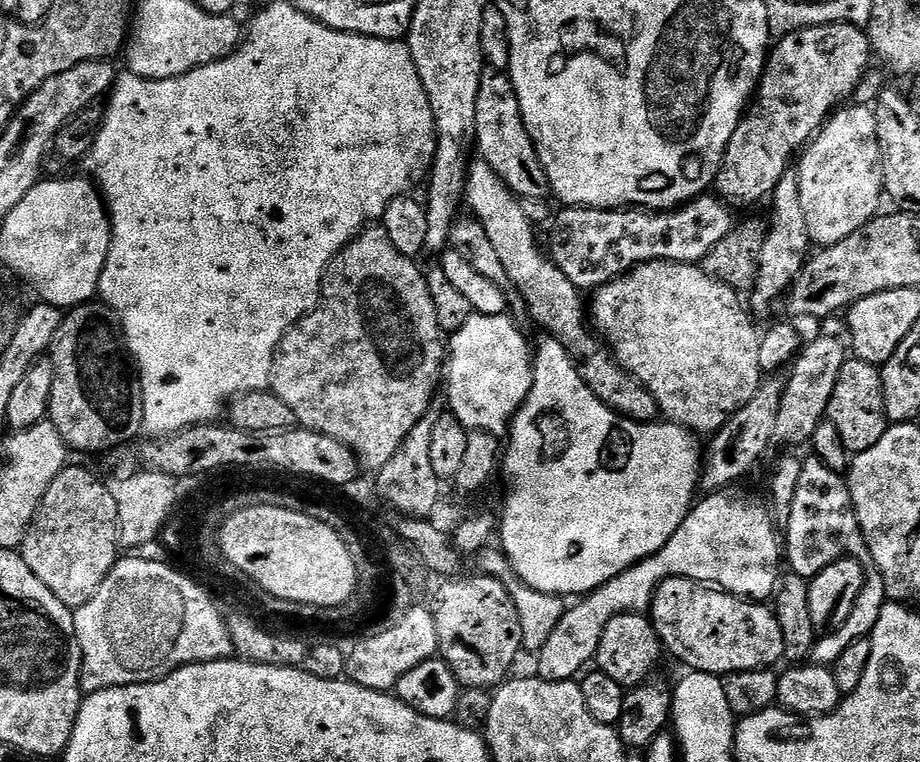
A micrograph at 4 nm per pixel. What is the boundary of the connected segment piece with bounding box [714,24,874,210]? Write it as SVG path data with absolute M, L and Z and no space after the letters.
M850 24L814 26L777 39L768 53L767 60L764 61L764 73L760 76L754 99L740 117L740 125L736 127L726 146L724 161L716 175L715 195L733 210L752 208L759 200L767 201L782 176L789 170L797 153L847 101L844 100L847 96L855 97L856 88L869 71L868 59L873 59L873 56L867 31Z

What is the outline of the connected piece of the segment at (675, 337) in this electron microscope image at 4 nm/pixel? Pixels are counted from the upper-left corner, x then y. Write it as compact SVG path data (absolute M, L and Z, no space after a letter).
M655 260L649 264L640 264L637 268L625 272L618 279L611 280L608 284L602 285L601 288L595 289L593 296L596 297L590 300L590 316L594 321L595 331L601 337L604 335L608 339L609 345L607 344L607 347L616 357L617 362L627 372L634 374L638 378L638 382L642 382L646 386L646 390L650 390L650 394L654 394L665 421L680 424L689 432L714 434L735 412L742 410L742 406L746 406L746 402L753 400L756 393L760 391L762 373L758 362L758 346L762 335L761 329L758 330L752 325L754 320L749 309L743 303L740 305L741 293L737 292L735 288L726 286L720 280L715 280L713 276L704 271L703 267L694 264L679 264L669 260Z

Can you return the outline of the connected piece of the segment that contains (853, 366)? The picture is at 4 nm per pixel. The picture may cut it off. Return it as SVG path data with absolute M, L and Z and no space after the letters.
M849 358L842 366L842 374L838 374L838 386L834 386L834 394L830 394L826 419L838 429L838 435L850 454L870 450L870 446L874 446L874 442L878 442L878 438L882 438L882 434L886 434L890 427L880 368L865 360Z

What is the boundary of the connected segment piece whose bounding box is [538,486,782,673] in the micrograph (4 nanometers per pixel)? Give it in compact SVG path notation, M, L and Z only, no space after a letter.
M740 486L721 488L718 492L710 492L703 498L697 499L686 514L682 526L674 530L670 542L666 542L662 550L658 550L645 560L638 561L632 568L627 568L625 572L618 574L601 588L595 588L593 592L587 593L579 602L573 603L576 604L573 608L571 605L565 611L558 626L554 626L554 634L546 638L546 646L540 648L538 659L544 664L568 664L570 671L583 673L595 661L598 642L602 642L602 630L606 630L606 622L610 622L610 618L621 616L624 612L647 613L657 586L670 578L697 580L702 585L715 586L753 602L767 601L775 593L782 579L782 571L780 572L782 540L781 537L780 540L776 537L778 529L776 523L772 521L769 505L765 501L763 504L758 497L751 496L742 489L743 487Z

